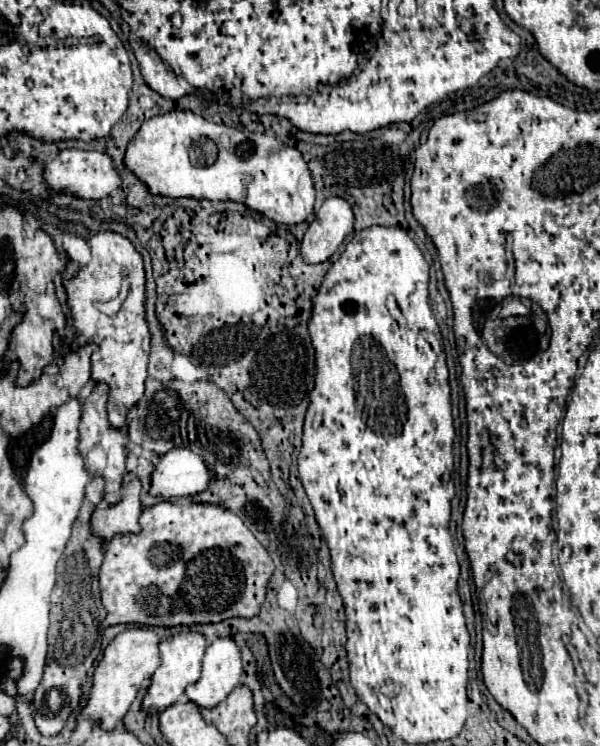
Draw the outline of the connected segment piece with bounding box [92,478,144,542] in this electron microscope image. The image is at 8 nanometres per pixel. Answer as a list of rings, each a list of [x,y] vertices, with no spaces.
[[[134,478],[126,488],[118,504],[110,506],[108,502],[100,502],[98,508],[92,514],[92,530],[98,534],[104,542],[110,542],[114,534],[118,532],[132,532],[136,534],[140,530],[140,514],[144,510],[140,502],[142,482]]]

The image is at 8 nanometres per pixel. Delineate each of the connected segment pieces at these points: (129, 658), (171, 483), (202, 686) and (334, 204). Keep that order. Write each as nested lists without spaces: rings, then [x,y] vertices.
[[[128,628],[118,634],[108,648],[94,672],[94,686],[88,700],[88,706],[80,712],[78,720],[92,718],[100,720],[104,730],[112,730],[128,712],[142,684],[150,682],[154,670],[160,666],[160,638],[152,628]]]
[[[176,448],[160,456],[152,474],[152,496],[194,496],[204,492],[212,482],[212,472],[200,454],[188,448]]]
[[[224,636],[206,648],[202,678],[188,686],[186,698],[200,708],[220,704],[242,678],[242,656],[234,638]]]
[[[328,198],[308,226],[300,252],[308,264],[326,262],[354,228],[354,214],[344,198]]]

